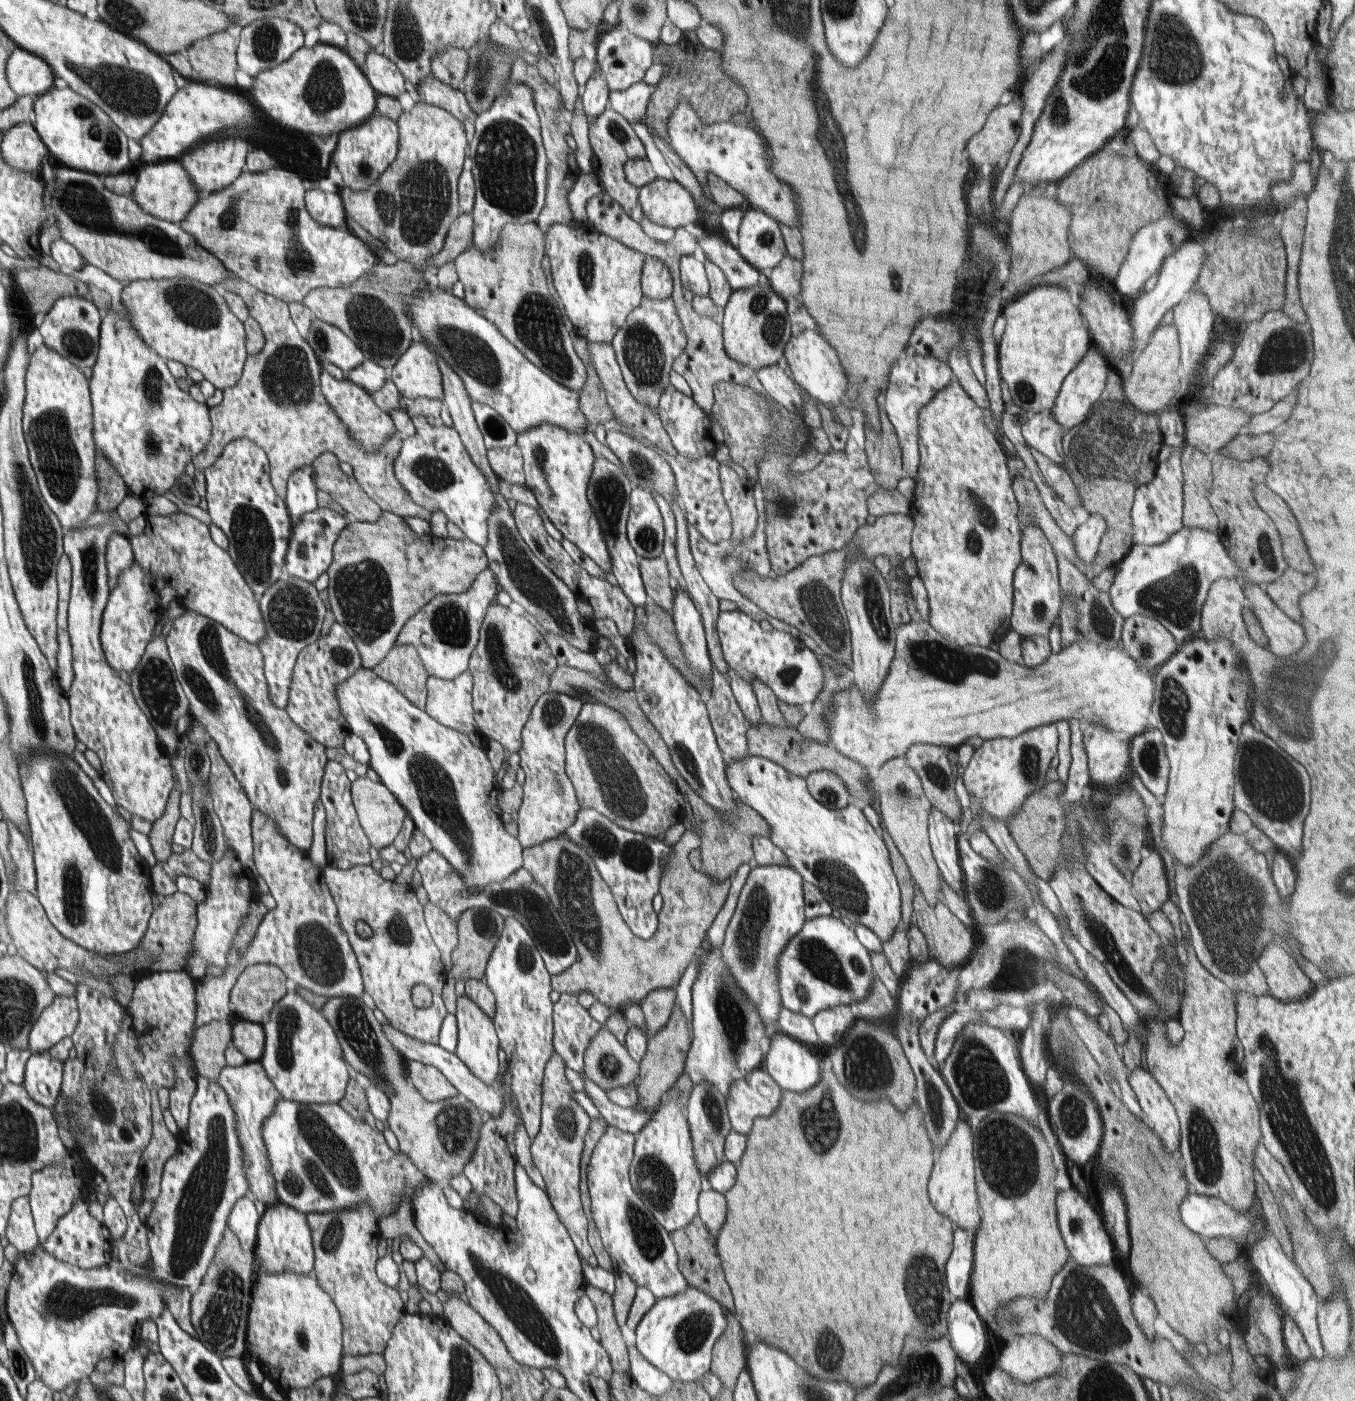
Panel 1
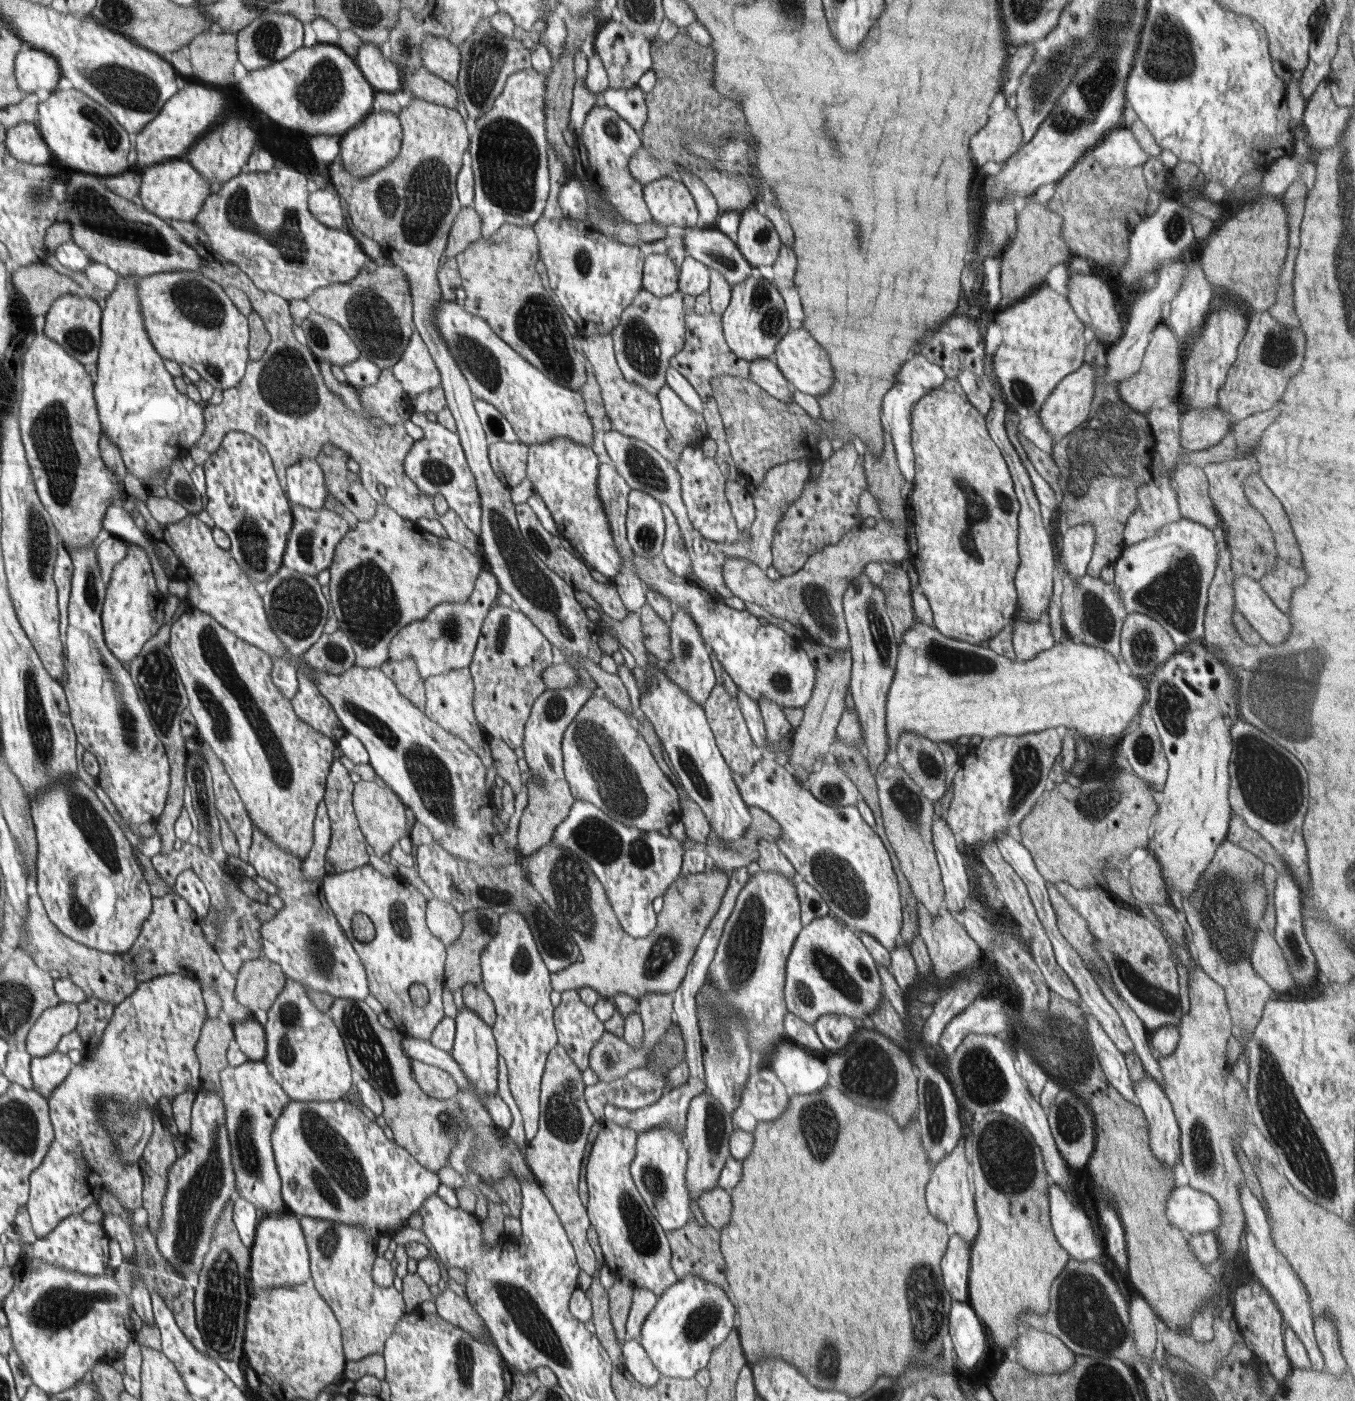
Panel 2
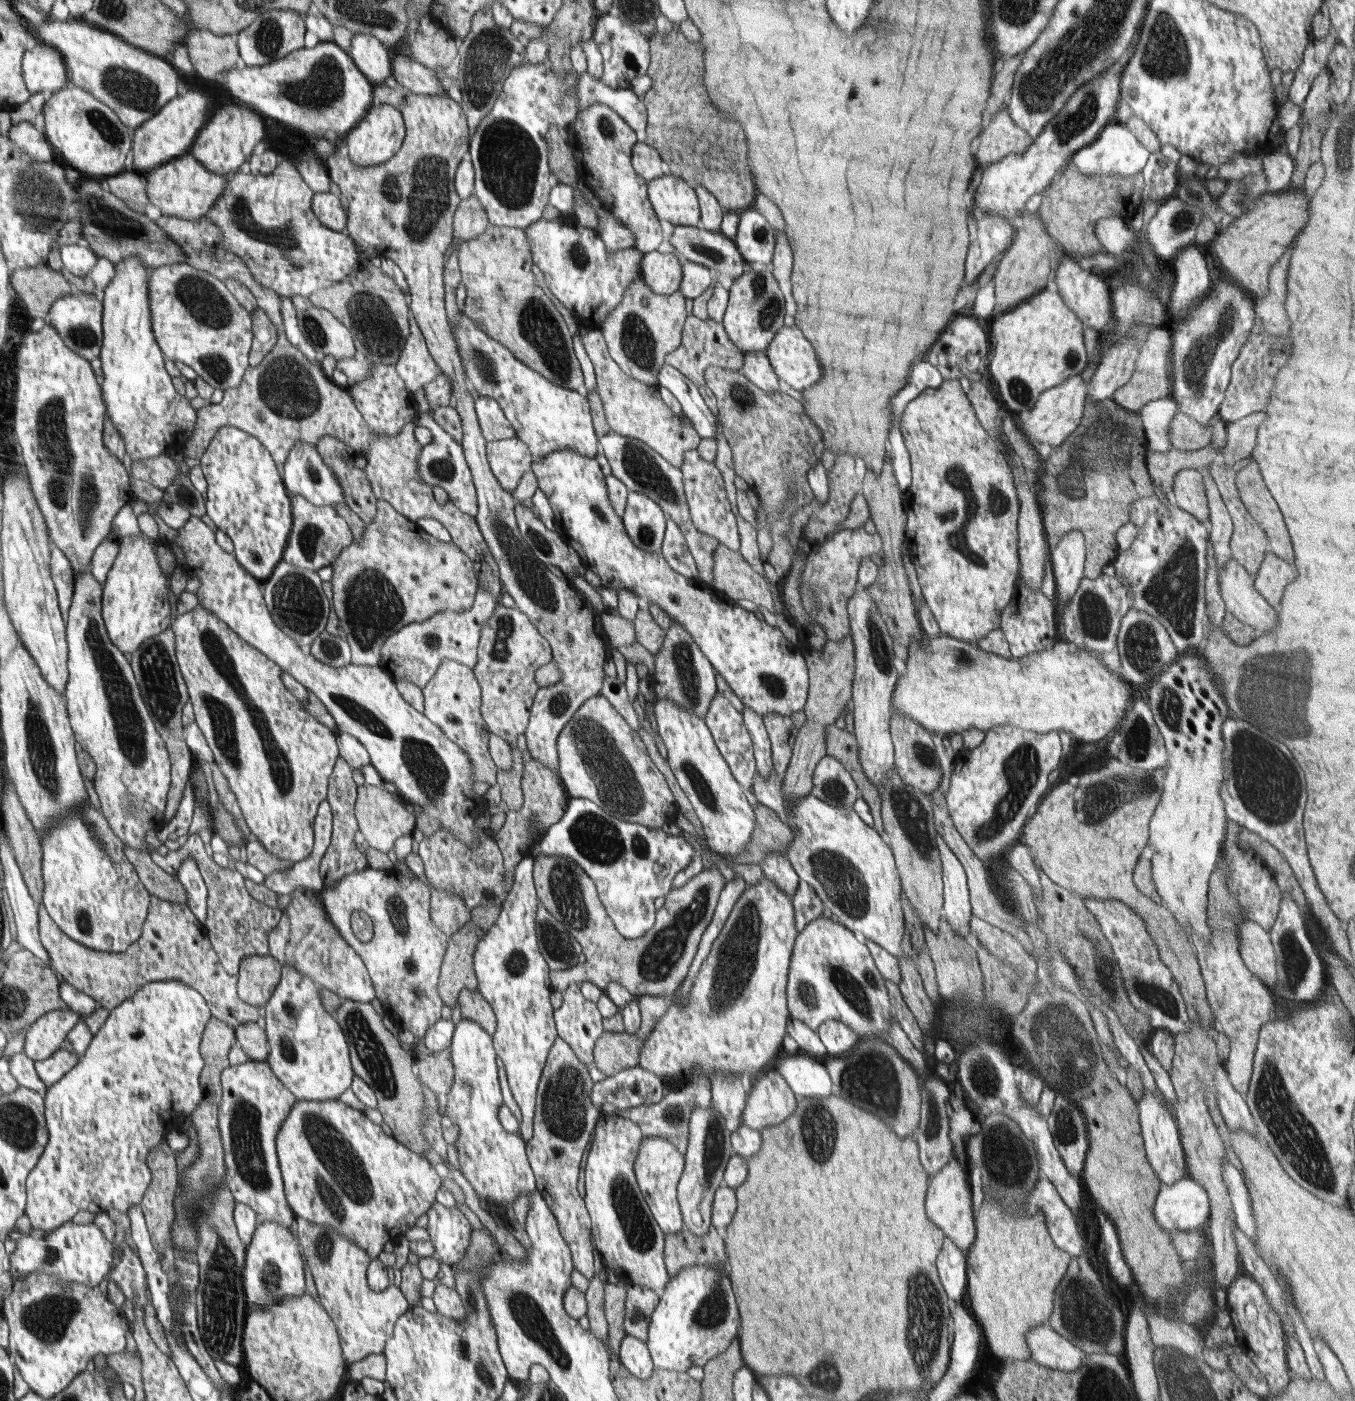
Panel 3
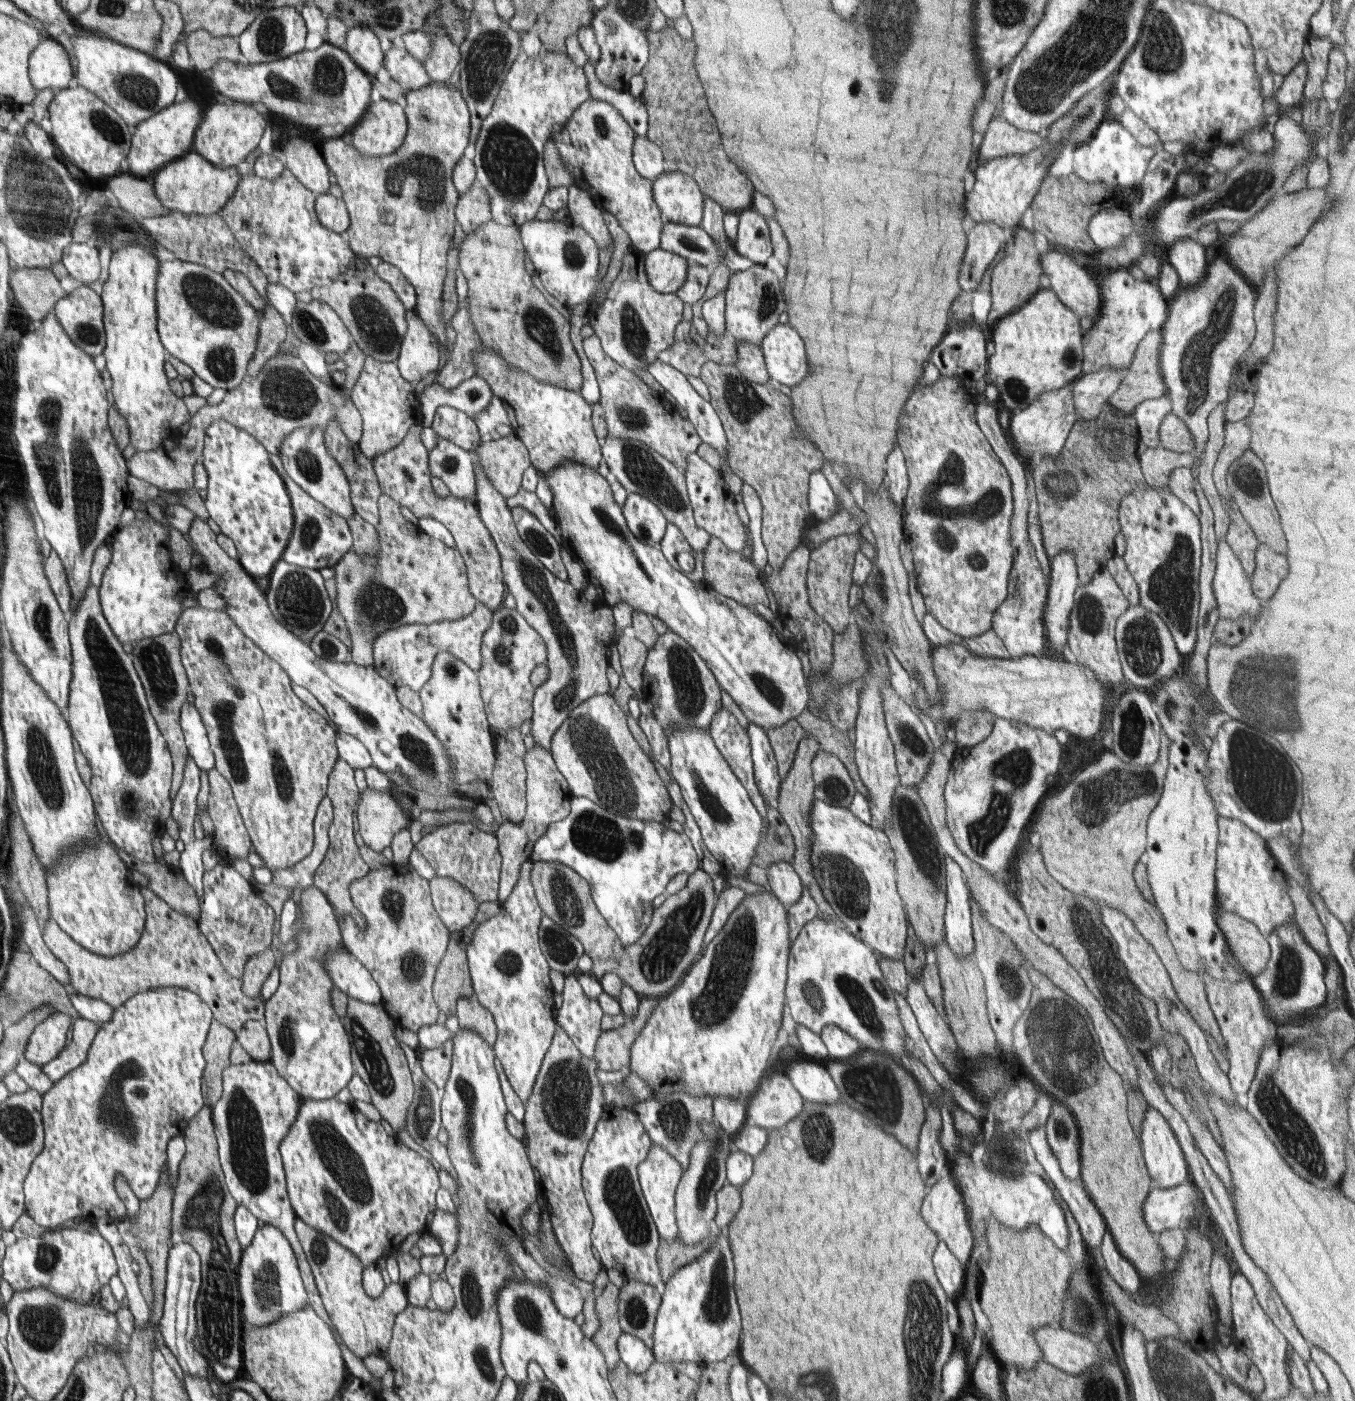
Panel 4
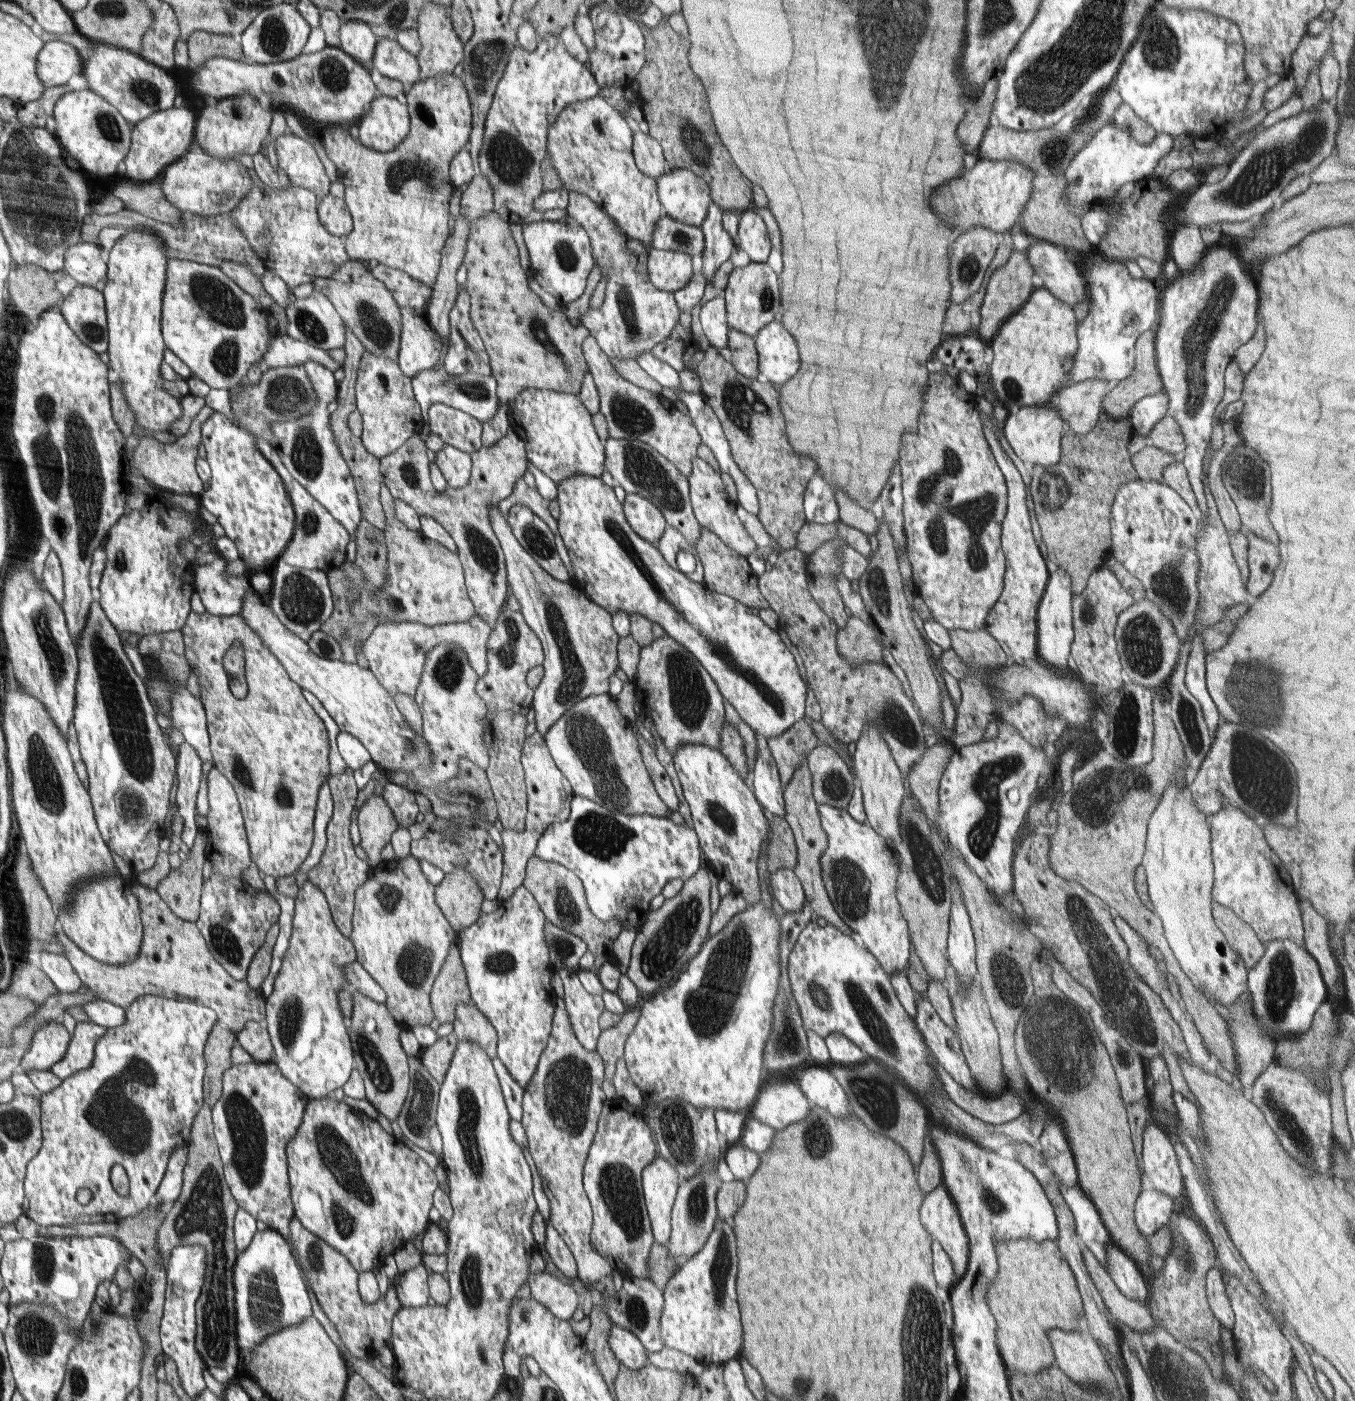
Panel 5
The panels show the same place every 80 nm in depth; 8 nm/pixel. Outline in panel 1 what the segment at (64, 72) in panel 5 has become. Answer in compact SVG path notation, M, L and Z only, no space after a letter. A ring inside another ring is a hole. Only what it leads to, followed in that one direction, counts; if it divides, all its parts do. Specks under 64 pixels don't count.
M22 47L14 49L7 64L8 82L19 97L47 93L55 81L55 72L39 55Z

